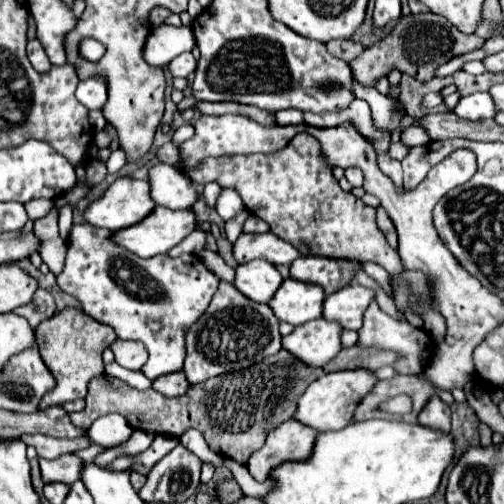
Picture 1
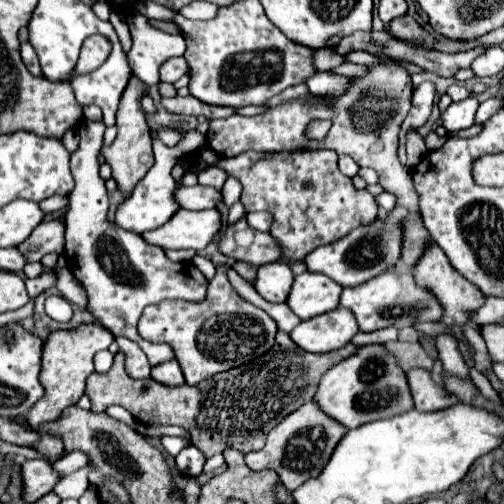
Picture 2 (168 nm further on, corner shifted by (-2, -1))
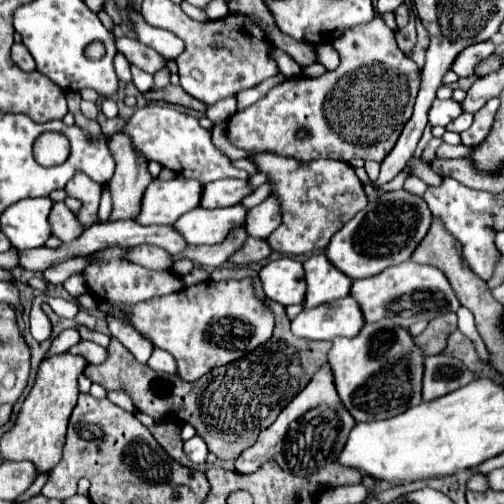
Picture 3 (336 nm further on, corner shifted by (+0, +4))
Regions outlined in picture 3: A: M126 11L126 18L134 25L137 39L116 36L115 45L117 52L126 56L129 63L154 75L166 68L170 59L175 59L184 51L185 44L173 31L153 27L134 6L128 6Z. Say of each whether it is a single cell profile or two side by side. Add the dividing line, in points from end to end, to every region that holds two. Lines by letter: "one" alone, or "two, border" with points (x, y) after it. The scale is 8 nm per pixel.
A: two, border (136, 41), (149, 46), (169, 59)

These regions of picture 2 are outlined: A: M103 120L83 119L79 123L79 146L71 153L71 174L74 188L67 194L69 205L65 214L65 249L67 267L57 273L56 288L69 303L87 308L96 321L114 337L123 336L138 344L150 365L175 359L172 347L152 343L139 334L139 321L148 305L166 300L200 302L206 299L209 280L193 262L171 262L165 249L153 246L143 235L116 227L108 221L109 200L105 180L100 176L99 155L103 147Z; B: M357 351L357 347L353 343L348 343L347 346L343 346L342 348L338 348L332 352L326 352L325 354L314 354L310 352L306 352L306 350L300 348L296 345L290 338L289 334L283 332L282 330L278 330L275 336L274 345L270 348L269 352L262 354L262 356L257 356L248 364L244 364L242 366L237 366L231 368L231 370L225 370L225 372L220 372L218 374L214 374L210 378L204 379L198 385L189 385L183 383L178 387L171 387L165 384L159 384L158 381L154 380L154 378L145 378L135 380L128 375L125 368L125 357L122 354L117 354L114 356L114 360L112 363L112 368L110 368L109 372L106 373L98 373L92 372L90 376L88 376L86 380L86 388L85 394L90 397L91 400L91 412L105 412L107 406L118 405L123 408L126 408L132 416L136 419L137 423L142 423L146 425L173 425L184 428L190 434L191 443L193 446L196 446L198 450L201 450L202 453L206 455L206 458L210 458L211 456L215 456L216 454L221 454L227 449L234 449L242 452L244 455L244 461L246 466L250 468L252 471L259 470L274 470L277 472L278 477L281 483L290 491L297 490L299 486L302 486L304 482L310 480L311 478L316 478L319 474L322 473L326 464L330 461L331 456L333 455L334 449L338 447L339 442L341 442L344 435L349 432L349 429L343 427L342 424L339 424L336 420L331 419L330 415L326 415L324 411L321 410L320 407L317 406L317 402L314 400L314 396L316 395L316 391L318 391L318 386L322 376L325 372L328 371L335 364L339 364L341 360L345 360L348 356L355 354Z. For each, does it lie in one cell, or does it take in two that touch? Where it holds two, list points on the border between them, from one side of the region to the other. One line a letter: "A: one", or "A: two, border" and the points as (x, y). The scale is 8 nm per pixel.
A: two, border (68, 266), (71, 274), (85, 291), (87, 307)
B: two, border (313, 399), (289, 413), (272, 427), (261, 448), (249, 451), (245, 455)

